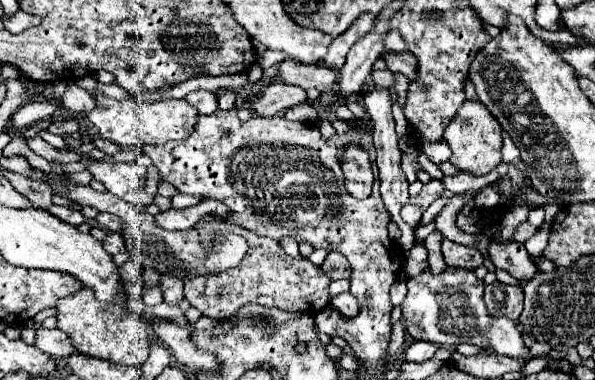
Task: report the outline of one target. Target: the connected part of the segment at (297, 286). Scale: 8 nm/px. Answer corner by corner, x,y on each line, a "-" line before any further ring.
205,215
195,229
199,233
203,231
227,231
233,229
233,233
243,235
249,241
249,251
243,257
243,261
223,273
207,275
207,277
191,277
184,281
184,296
193,307
197,307
203,315
225,321
229,315
233,315
239,307
247,303
259,303
267,307
279,307
287,311
301,311
301,313
319,313
325,309
331,301
329,295
329,283
331,279
325,275
325,271
317,266
307,257
289,257
281,245
275,239
253,235
253,231
245,231
241,227
233,227
229,223
221,223
219,219
213,219
211,215

